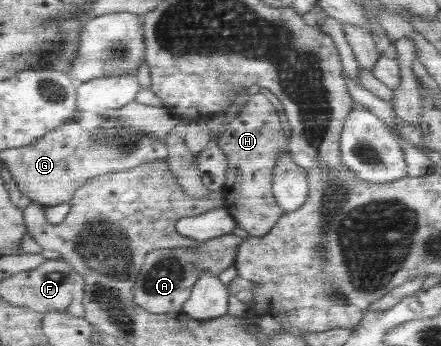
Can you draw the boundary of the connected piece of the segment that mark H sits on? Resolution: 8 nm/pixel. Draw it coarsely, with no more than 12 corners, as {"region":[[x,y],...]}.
{"region":[[263,93],[217,141],[223,207],[250,237],[285,210],[272,192],[288,136]]}

